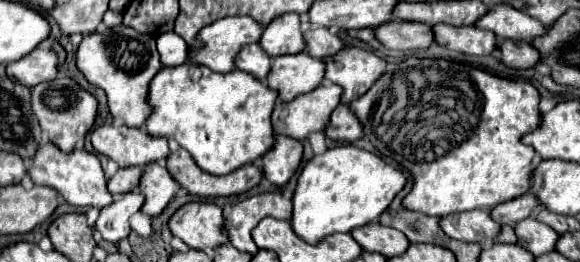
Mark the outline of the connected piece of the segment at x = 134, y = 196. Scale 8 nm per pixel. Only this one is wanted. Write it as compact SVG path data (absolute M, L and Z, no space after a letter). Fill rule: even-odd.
M138 189L120 195L118 199L112 201L112 205L106 205L104 209L100 209L94 229L102 235L102 239L112 243L126 239L130 233L128 219L132 213L140 211L142 203L144 203L144 195Z

